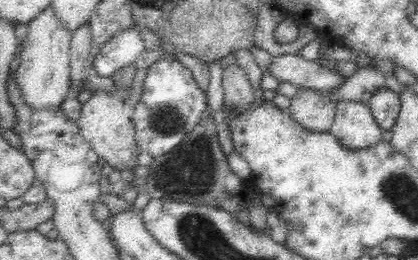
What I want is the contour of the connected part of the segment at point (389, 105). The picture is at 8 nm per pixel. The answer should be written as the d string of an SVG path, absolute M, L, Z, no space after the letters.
M383 86L370 95L367 104L380 129L392 130L401 111L399 94Z

